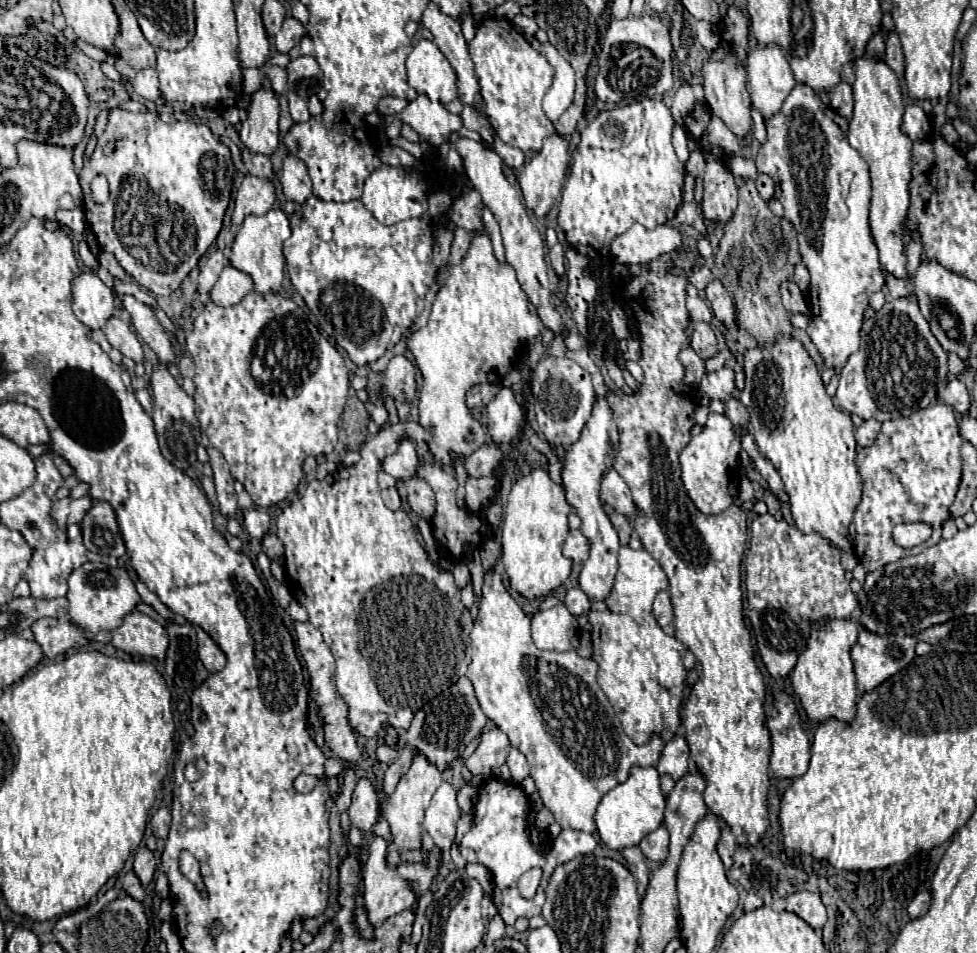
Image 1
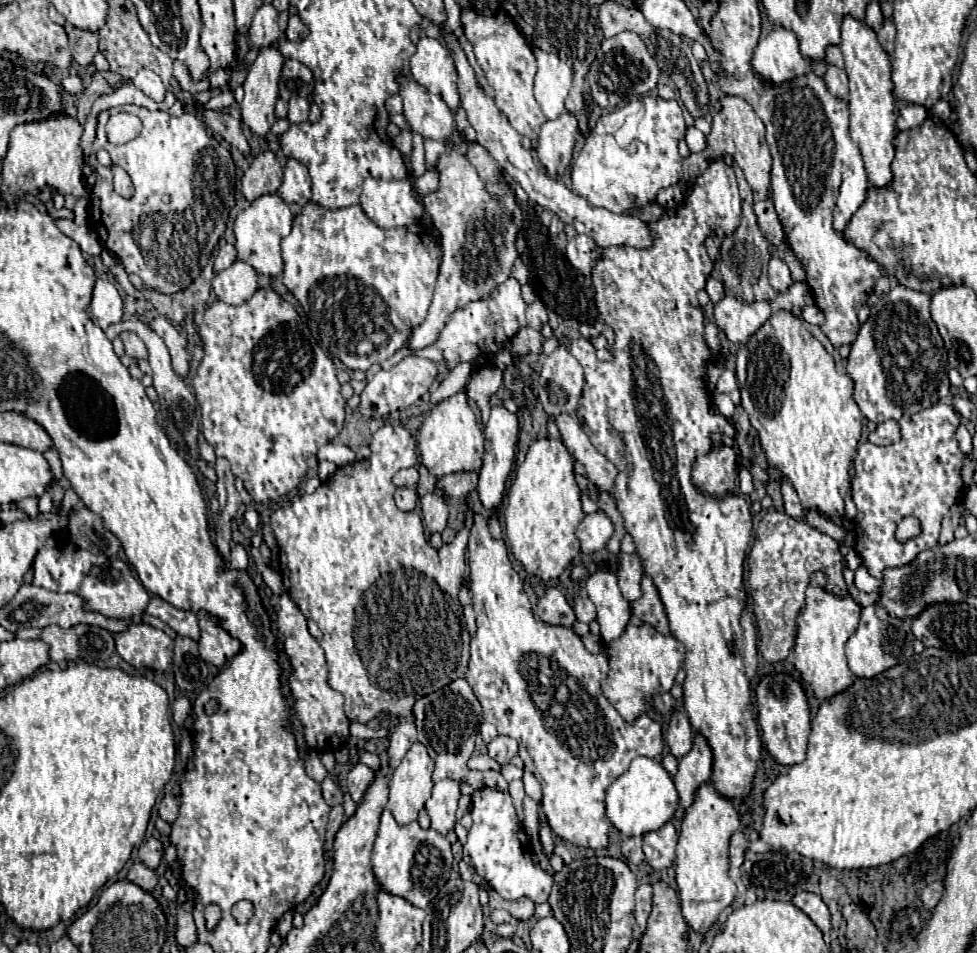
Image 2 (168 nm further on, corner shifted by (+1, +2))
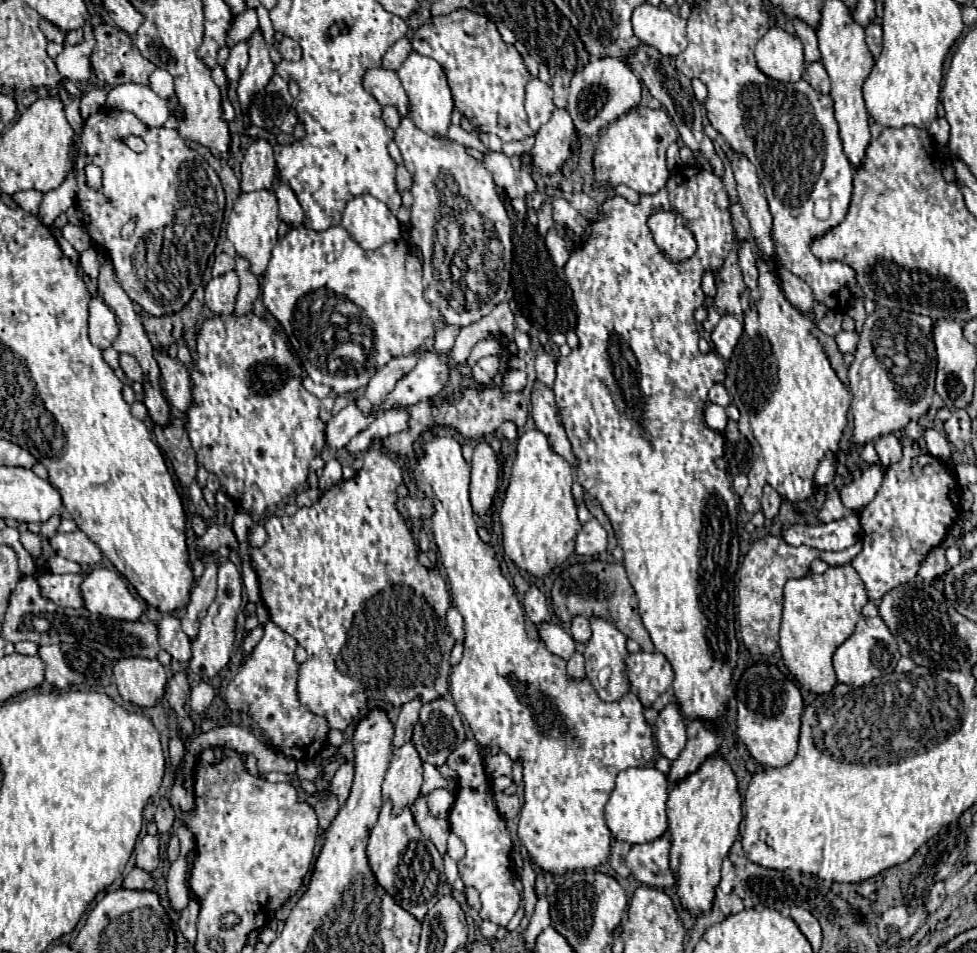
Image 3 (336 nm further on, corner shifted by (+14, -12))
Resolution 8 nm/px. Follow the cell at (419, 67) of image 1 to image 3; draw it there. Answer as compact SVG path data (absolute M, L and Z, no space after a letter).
M415 51L409 53L409 57L405 59L405 63L401 65L401 69L397 71L403 89L407 91L407 99L409 99L409 117L411 121L427 135L431 137L445 137L447 127L451 123L451 113L453 113L453 97L451 97L451 89L447 85L445 73L441 69L441 65L429 57L423 57Z

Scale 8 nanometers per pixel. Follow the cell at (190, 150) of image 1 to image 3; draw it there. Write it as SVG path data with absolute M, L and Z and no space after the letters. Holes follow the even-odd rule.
M107 109L91 115L81 133L81 151L77 159L77 203L83 209L83 225L97 247L103 247L113 261L117 277L125 293L143 307L145 313L153 317L171 315L181 311L195 289L201 285L203 271L215 249L215 243L221 233L223 209L217 203L215 191L215 173L209 163L189 149L175 129L149 129L133 113ZM125 135L139 135L145 139L147 149L143 153L131 151L119 139ZM95 163L103 171L103 189L95 191L85 183L85 165ZM135 219L135 235L131 239L121 237L121 227Z

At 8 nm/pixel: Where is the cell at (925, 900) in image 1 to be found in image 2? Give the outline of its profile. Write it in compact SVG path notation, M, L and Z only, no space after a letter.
M934 881L934 883L930 883L922 893L920 893L920 901L922 901L922 905L926 907L926 909L934 909L934 905L940 901L940 897L942 897L942 881Z

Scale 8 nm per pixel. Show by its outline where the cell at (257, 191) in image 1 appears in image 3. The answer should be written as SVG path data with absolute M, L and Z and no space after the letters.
M255 141L245 153L241 163L241 191L271 189L275 179L275 157L269 141Z

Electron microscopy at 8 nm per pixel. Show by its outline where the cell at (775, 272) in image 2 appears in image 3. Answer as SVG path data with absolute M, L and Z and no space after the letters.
M749 241L739 243L739 269L743 281L749 289L757 289L757 265L755 265L755 247Z

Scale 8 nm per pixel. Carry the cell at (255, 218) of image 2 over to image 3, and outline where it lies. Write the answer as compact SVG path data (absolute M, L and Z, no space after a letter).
M261 189L261 191L251 191L251 193L241 193L239 199L235 201L235 209L229 215L229 225L227 225L227 237L235 245L237 253L245 257L251 263L251 271L255 275L263 275L271 251L277 245L277 227L279 227L279 217L277 217L277 197L271 189Z

